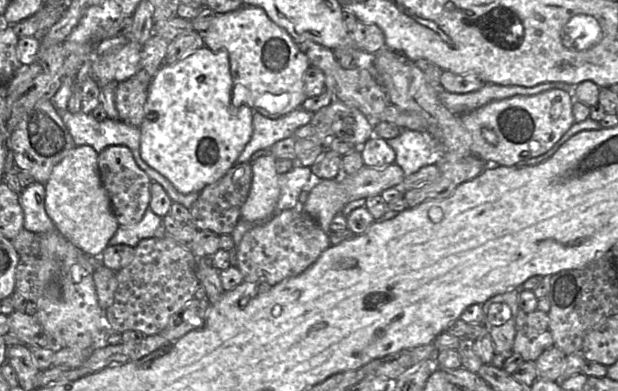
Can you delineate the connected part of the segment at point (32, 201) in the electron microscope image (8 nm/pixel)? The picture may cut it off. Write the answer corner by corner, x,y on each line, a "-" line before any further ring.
36,181
26,186
19,201
24,212
24,229
33,233
46,233
56,229
45,210
44,184

